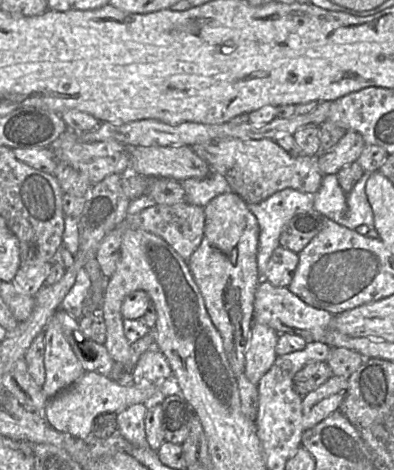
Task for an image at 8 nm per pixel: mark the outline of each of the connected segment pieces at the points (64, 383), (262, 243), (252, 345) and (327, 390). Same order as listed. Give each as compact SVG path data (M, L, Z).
M53 315L45 329L45 382L42 389L52 399L75 383L86 371L66 339L59 320Z
M286 188L260 203L248 204L248 209L258 221L257 265L263 279L273 251L279 246L283 228L294 216L314 209L313 195Z
M252 319L250 341L245 355L245 375L257 386L278 356L275 348L279 335L274 329Z
M333 375L316 390L303 397L302 426L308 430L339 410L349 389L347 378Z

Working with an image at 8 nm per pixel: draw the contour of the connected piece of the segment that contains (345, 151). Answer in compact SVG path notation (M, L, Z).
M346 131L342 139L330 151L318 155L318 167L323 176L337 174L338 171L355 162L362 153L366 143L362 135Z

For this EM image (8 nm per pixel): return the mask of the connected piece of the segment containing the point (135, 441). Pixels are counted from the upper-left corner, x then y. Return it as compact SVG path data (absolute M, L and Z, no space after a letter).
M134 404L117 413L118 435L139 448L150 448L145 432L146 404Z

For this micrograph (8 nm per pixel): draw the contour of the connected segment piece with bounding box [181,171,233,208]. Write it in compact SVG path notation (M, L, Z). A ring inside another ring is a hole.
M216 171L206 179L187 178L181 185L186 194L186 202L203 208L215 197L233 192L226 179Z

